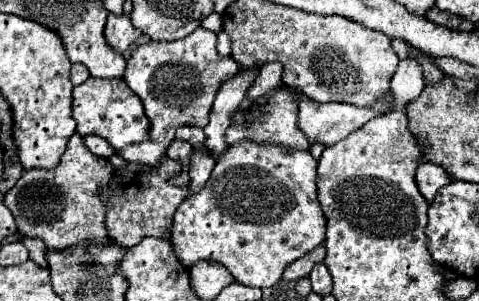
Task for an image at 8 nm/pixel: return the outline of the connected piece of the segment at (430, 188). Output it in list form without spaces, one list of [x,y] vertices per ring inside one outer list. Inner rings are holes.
[[[423,161],[417,171],[415,171],[415,183],[419,187],[419,193],[427,199],[427,201],[433,201],[435,193],[439,187],[451,183],[451,177],[447,175],[447,171],[441,167],[441,165],[435,165],[435,163],[429,163],[429,161]]]

